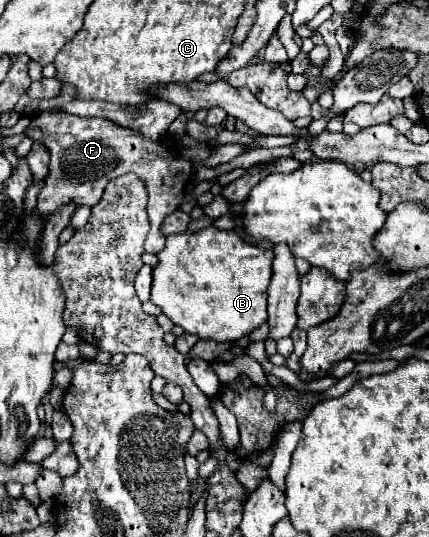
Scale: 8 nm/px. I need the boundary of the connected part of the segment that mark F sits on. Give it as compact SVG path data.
M45 111L35 115L25 133L33 141L45 143L51 151L49 191L41 191L37 197L37 211L41 213L41 217L47 219L53 211L69 201L93 207L101 199L103 189L111 179L115 179L117 175L135 173L145 181L149 191L147 213L151 221L151 231L145 241L145 251L159 253L165 247L161 223L169 213L181 207L185 187L193 175L193 163L179 157L175 149L171 149L169 139L151 141L145 139L139 131L121 127L113 121L101 117L77 117L63 111Z

